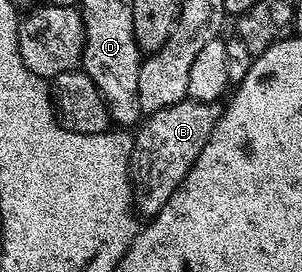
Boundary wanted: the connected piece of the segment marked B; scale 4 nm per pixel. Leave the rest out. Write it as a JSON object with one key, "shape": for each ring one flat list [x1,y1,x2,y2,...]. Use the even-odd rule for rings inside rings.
{"shape":[[185,97,180,103,151,112,135,128,128,173,132,176,134,207,141,216,156,215,158,209,170,201,194,161,198,161,198,153,206,149,206,141,210,141,210,133,214,133,221,110,219,102,199,103,197,99]]}

